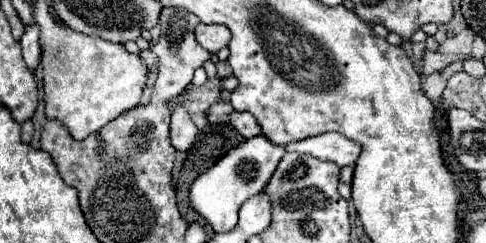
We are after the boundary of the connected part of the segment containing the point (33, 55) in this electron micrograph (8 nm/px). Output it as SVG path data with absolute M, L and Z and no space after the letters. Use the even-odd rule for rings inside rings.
M28 26L26 32L24 32L24 36L22 36L22 40L20 40L20 44L22 44L22 52L24 52L24 60L26 60L28 70L30 70L32 74L36 74L36 68L38 68L38 64L40 64L40 58L38 58L38 56L40 56L38 28Z

